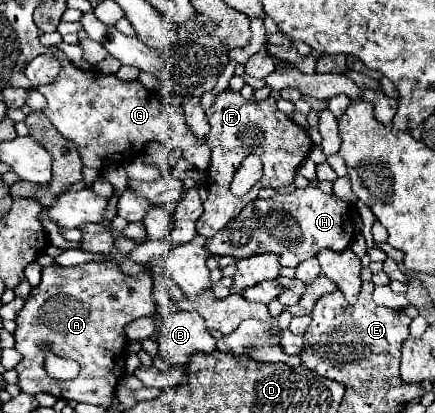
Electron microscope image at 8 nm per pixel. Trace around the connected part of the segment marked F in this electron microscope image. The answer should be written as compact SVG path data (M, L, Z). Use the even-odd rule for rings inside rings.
M223 91L215 97L213 105L207 109L207 121L211 131L207 135L207 145L211 149L211 165L207 171L207 189L209 197L203 203L205 213L197 221L197 233L203 237L213 237L219 229L223 229L231 219L235 219L241 209L257 199L257 191L263 187L287 187L293 183L293 177L301 165L301 161L311 151L309 135L293 123L285 113L277 109L273 97L265 101L247 101L237 91ZM247 155L257 155L263 161L263 177L259 183L243 197L235 197L229 191L229 183L239 167L239 163Z

